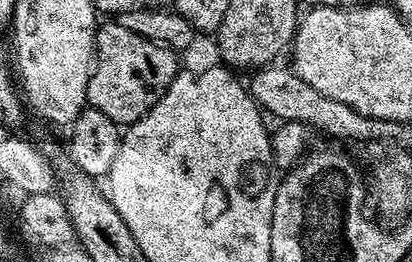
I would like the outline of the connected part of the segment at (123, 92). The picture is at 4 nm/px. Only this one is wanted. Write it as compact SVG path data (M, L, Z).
M119 21L102 22L97 28L96 58L86 89L88 106L99 109L119 125L139 121L167 93L179 70L178 52L170 47L147 41L131 29L123 29Z

